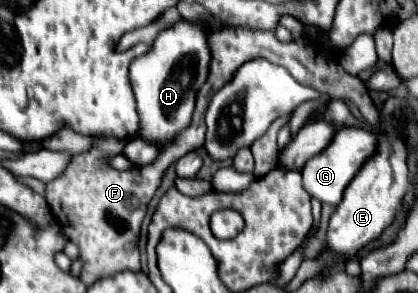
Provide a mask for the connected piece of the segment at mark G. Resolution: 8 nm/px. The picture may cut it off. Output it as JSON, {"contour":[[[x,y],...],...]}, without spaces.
{"contour":[[[345,127],[335,135],[331,145],[323,153],[319,153],[307,161],[307,165],[301,171],[303,173],[303,187],[307,189],[309,195],[317,197],[321,203],[339,205],[343,199],[345,187],[359,173],[363,163],[369,157],[373,157],[375,151],[377,151],[377,135],[375,133],[371,133],[363,127]]]}

